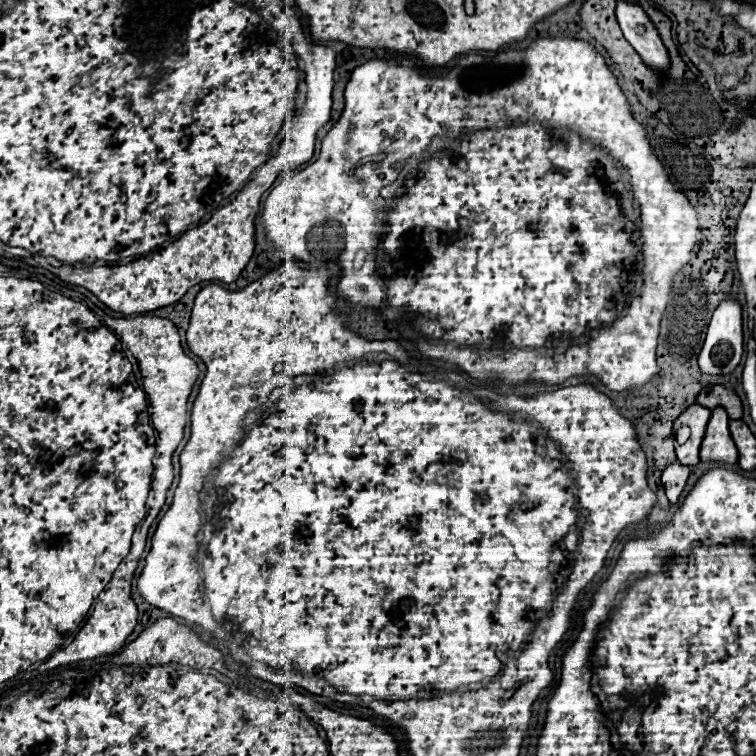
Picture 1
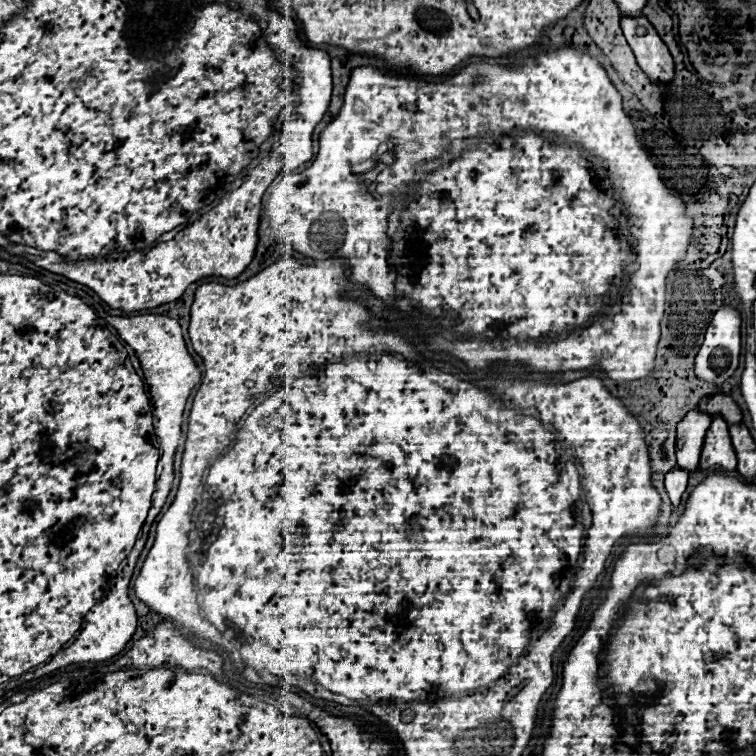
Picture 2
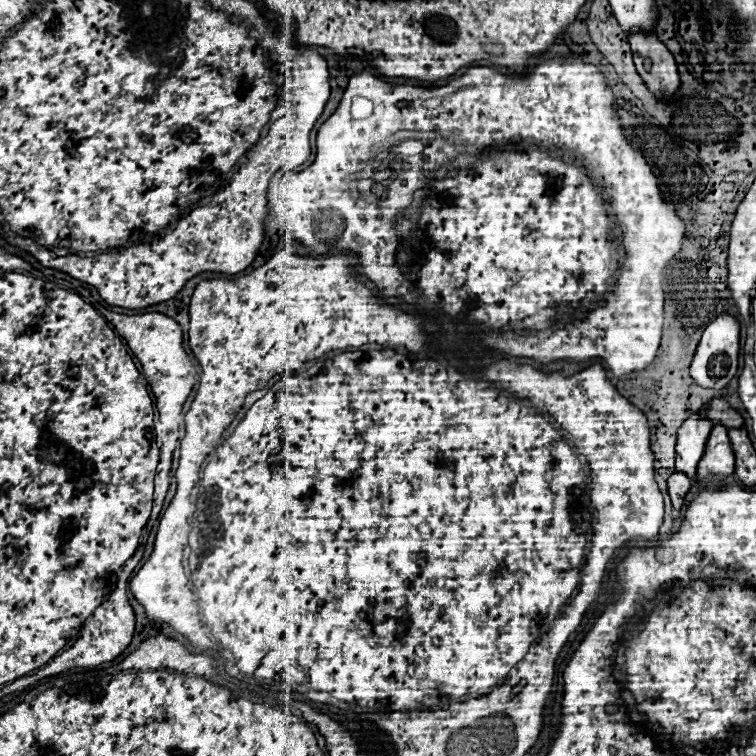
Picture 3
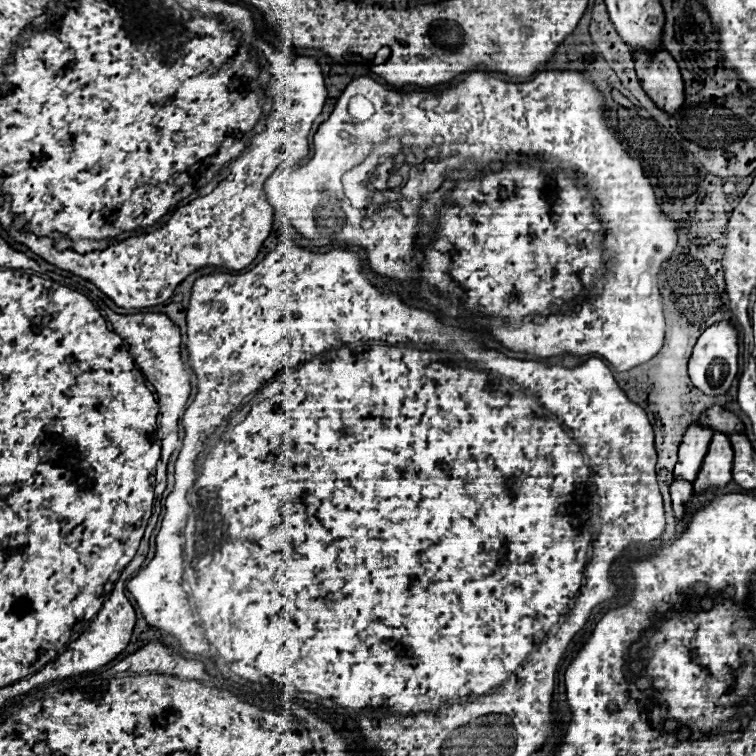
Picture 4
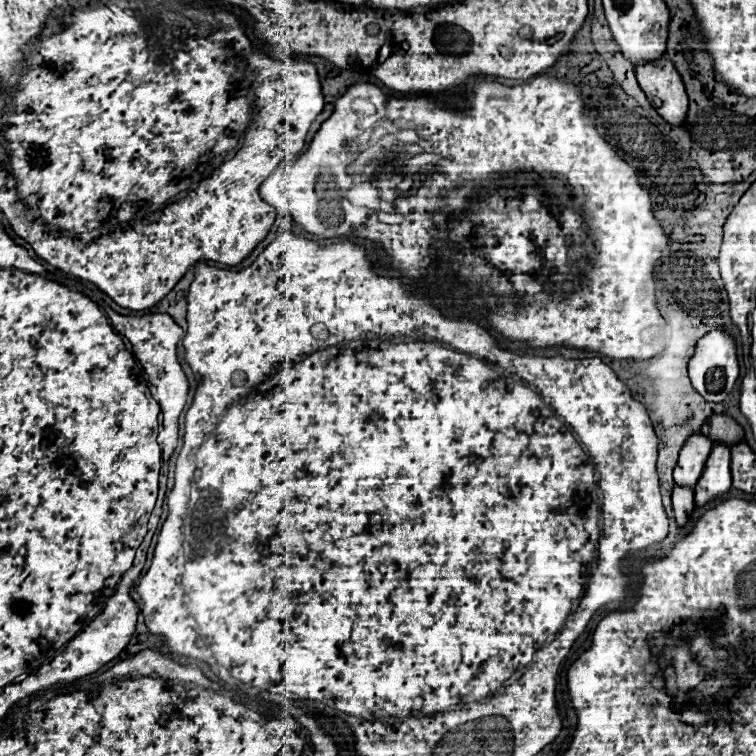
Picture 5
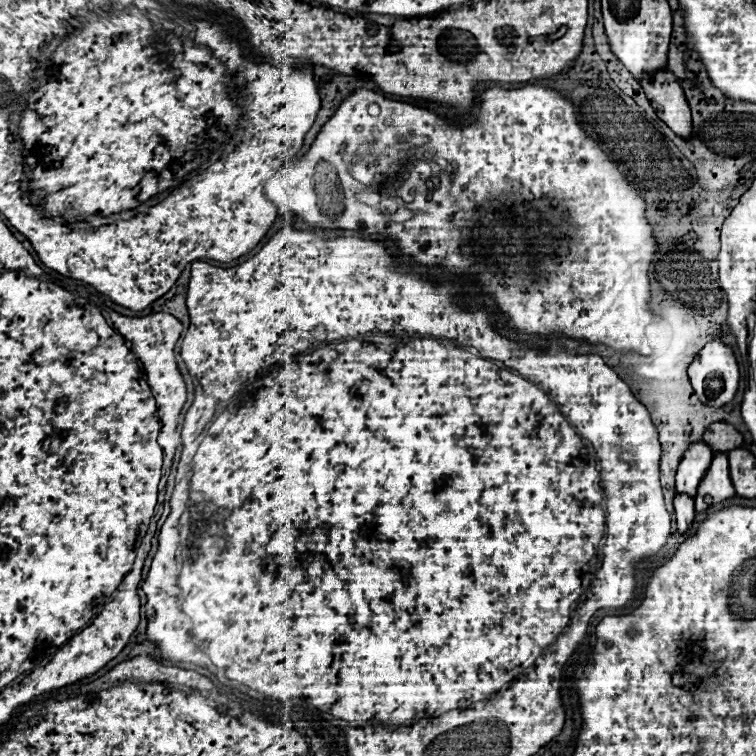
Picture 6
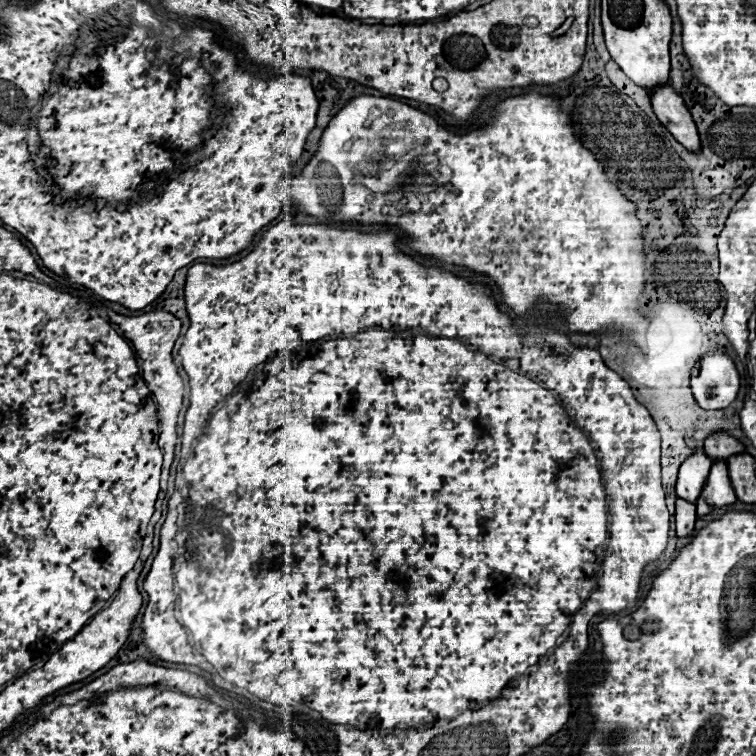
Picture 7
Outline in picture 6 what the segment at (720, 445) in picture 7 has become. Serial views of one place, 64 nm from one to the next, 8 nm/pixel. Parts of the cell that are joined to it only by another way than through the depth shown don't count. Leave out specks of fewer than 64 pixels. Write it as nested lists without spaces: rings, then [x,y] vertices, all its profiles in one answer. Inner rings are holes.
[[[714,422],[710,428],[704,432],[704,442],[714,450],[714,452],[730,452],[734,448],[742,446],[742,434],[726,422]]]

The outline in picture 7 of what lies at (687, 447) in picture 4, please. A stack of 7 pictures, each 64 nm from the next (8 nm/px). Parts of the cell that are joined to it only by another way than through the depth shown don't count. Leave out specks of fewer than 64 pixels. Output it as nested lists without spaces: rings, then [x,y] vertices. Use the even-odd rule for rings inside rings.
[[[702,448],[692,452],[682,462],[682,466],[678,470],[678,482],[676,482],[678,498],[696,502],[700,492],[702,492],[702,488],[704,488],[704,482],[708,478],[710,466],[712,466],[712,460],[708,458],[708,454]]]

